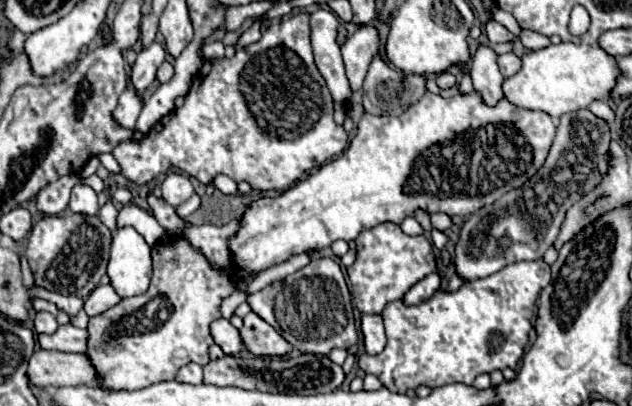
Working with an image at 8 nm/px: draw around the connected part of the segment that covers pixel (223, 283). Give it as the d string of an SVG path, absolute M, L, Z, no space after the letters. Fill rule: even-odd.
M173 239L169 243L157 243L153 247L153 277L151 285L143 295L123 299L119 305L107 309L101 315L95 315L89 319L89 357L97 369L97 381L105 389L143 389L147 385L159 383L159 381L171 381L175 379L177 371L195 361L199 365L205 365L209 361L209 345L213 343L213 337L209 333L209 321L221 317L219 305L221 301L235 291L235 279L217 273L209 261L197 253L191 245L187 245L181 239ZM151 301L159 301L161 305L157 311L149 311L147 305Z

